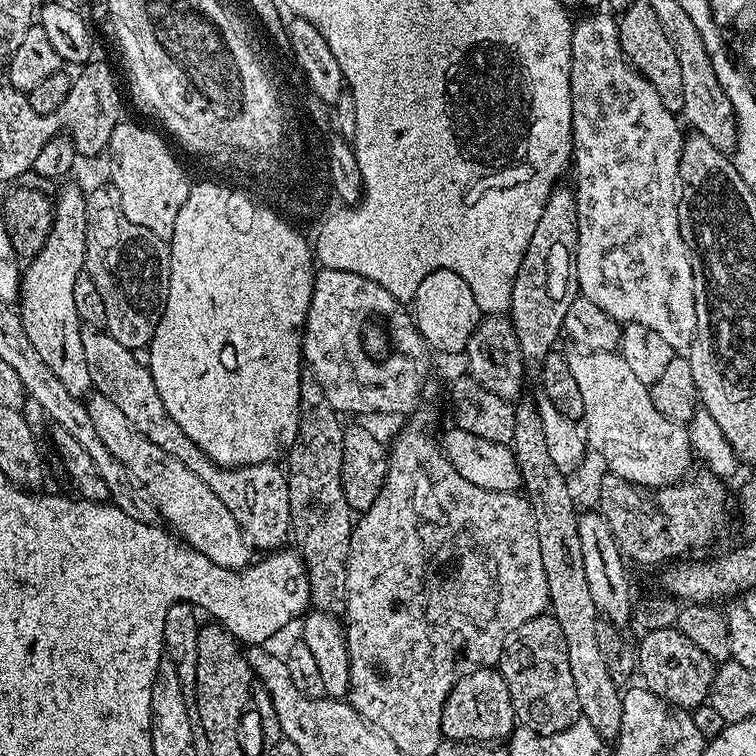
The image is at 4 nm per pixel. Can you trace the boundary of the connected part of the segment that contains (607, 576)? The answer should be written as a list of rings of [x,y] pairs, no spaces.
[[[593,510],[578,519],[578,538],[582,542],[582,562],[586,566],[586,582],[590,585],[590,594],[594,597],[597,613],[607,623],[617,626],[627,625],[632,618],[632,584],[624,577],[626,560],[621,555],[610,526],[599,511]]]

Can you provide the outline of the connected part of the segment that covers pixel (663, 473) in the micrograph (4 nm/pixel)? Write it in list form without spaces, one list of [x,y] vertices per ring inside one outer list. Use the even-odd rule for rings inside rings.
[[[573,351],[568,356],[568,365],[578,381],[578,387],[584,403],[584,419],[582,431],[589,449],[600,452],[602,459],[608,463],[607,471],[640,485],[647,490],[663,490],[681,483],[689,475],[688,467],[694,461],[692,441],[687,427],[670,422],[658,414],[652,401],[649,385],[638,382],[637,376],[630,371],[630,365],[619,351],[585,352]]]

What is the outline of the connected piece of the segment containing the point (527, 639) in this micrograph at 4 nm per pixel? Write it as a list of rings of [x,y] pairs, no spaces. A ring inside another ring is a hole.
[[[550,614],[530,618],[530,622],[515,632],[510,646],[505,647],[500,658],[498,671],[510,690],[510,702],[514,706],[517,721],[527,731],[549,736],[566,730],[575,720],[581,719],[578,690],[574,690],[574,674],[570,674],[570,658],[566,654],[566,638],[562,634],[562,626],[558,626]]]

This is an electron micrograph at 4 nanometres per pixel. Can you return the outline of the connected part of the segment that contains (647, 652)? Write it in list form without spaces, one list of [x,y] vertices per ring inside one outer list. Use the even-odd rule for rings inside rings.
[[[676,628],[645,632],[639,638],[636,662],[639,679],[644,679],[641,680],[643,687],[677,708],[691,710],[709,699],[717,665],[706,654],[702,654],[702,650],[698,650],[690,638],[683,636]]]

